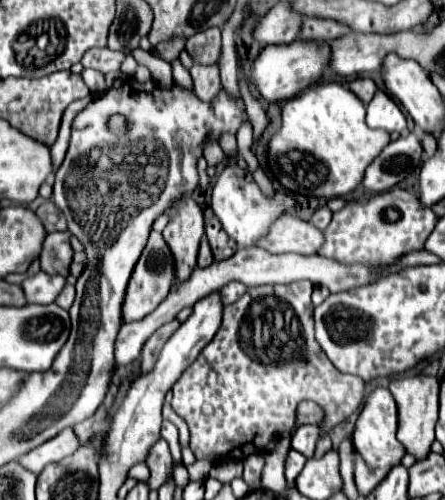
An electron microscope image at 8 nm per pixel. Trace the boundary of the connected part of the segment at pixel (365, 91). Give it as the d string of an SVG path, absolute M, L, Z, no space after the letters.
M355 79L349 83L349 89L363 101L363 105L369 105L369 101L373 99L377 87L371 79Z

